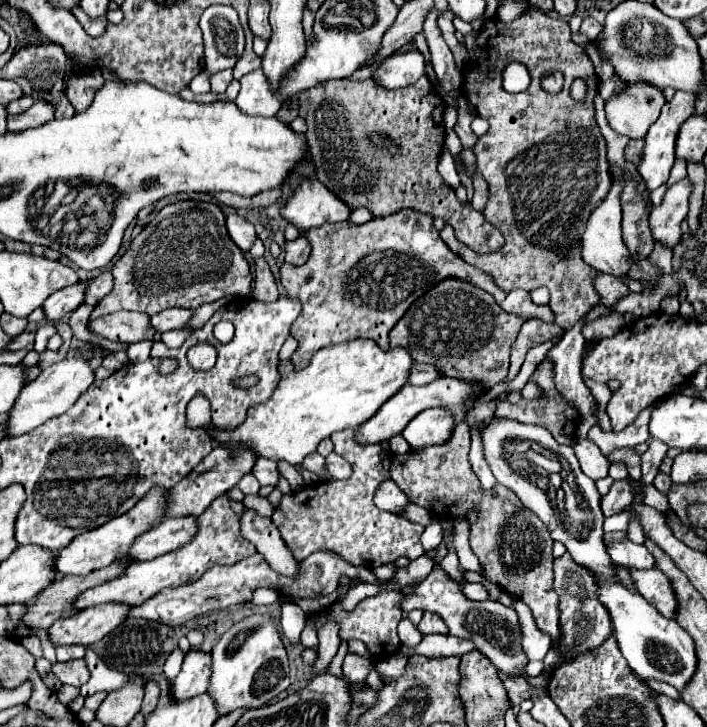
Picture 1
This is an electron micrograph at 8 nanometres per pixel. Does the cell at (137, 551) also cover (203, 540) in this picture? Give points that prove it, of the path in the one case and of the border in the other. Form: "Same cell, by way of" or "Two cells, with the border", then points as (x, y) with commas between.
Two cells, with the border (132, 563), (146, 562), (161, 557), (190, 542), (191, 538), (195, 535), (195, 518)

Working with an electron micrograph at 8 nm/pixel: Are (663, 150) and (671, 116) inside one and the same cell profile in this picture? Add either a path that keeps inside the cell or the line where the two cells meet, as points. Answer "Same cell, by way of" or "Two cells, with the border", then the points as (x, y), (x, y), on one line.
Same cell, by way of (661, 139)

